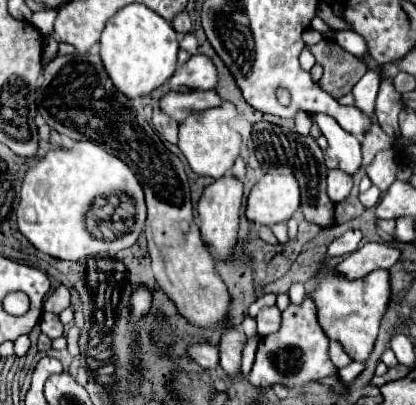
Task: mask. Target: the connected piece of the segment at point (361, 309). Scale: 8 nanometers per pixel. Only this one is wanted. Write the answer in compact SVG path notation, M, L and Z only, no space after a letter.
M319 261L317 267L319 269L313 275L313 289L311 289L309 297L315 303L321 329L325 331L325 335L331 341L341 343L345 353L353 361L365 363L373 351L381 319L391 301L391 275L387 269L375 269L375 273L367 273L367 277L351 281L351 279L343 277L343 273L335 271L335 265L327 265L327 263Z

